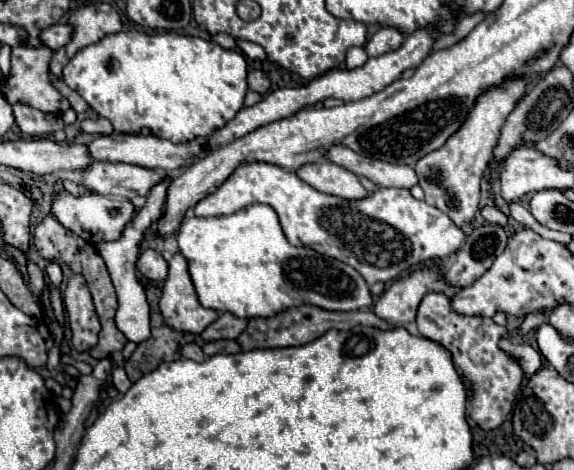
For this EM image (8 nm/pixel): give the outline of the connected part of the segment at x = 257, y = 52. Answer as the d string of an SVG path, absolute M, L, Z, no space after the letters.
M238 41L238 47L240 47L250 59L254 59L254 61L264 61L264 59L266 59L264 49L262 49L260 45L256 45L256 43L250 43L250 41Z

